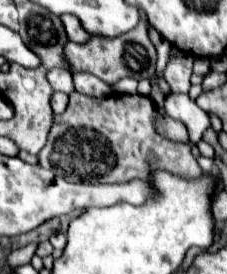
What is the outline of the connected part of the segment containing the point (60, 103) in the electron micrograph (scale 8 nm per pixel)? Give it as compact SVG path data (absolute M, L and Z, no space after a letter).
M54 92L52 98L50 98L50 106L52 106L54 114L62 114L66 110L68 102L69 96L63 92Z

